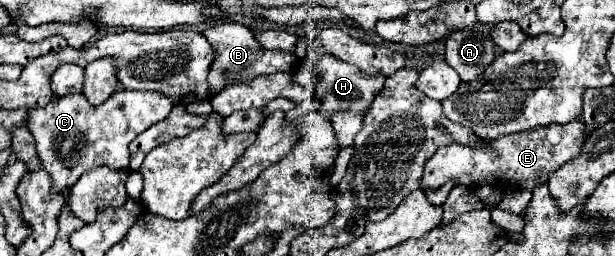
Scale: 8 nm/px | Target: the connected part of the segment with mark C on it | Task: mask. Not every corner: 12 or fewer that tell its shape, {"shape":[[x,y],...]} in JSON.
{"shape":[[81,92],[29,110],[51,192],[129,144],[171,112],[161,92]]}

